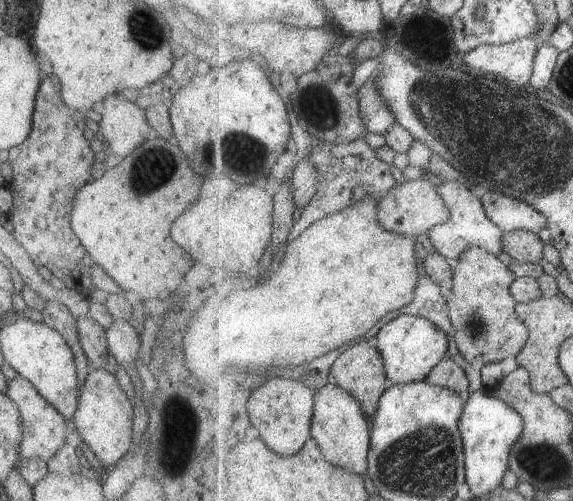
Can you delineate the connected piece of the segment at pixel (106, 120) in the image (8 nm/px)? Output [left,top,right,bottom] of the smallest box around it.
[98,94,151,158]

